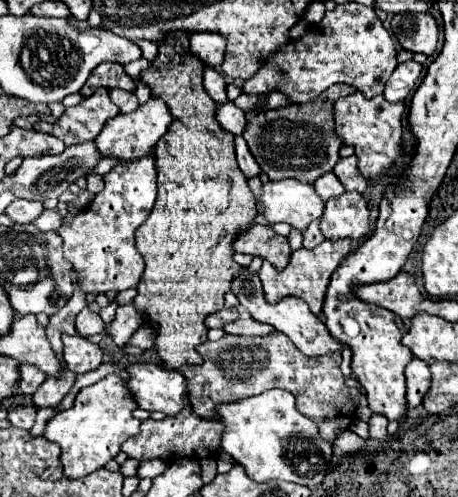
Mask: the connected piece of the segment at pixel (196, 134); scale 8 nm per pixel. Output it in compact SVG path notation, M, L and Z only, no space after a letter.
M173 34L169 42L159 42L159 56L153 60L151 68L141 72L141 80L151 88L151 94L163 98L169 106L173 114L171 130L177 128L177 134L165 134L155 146L159 192L149 218L135 232L135 246L145 258L145 272L133 304L137 312L149 318L155 330L157 356L169 370L179 370L185 364L195 366L203 360L197 346L207 342L209 328L205 326L205 318L223 308L223 296L229 290L229 282L241 272L241 266L233 262L235 250L231 242L235 234L247 228L257 216L255 196L235 160L233 134L225 132L215 120L213 100L205 94L203 68L205 64L189 52L187 34Z

